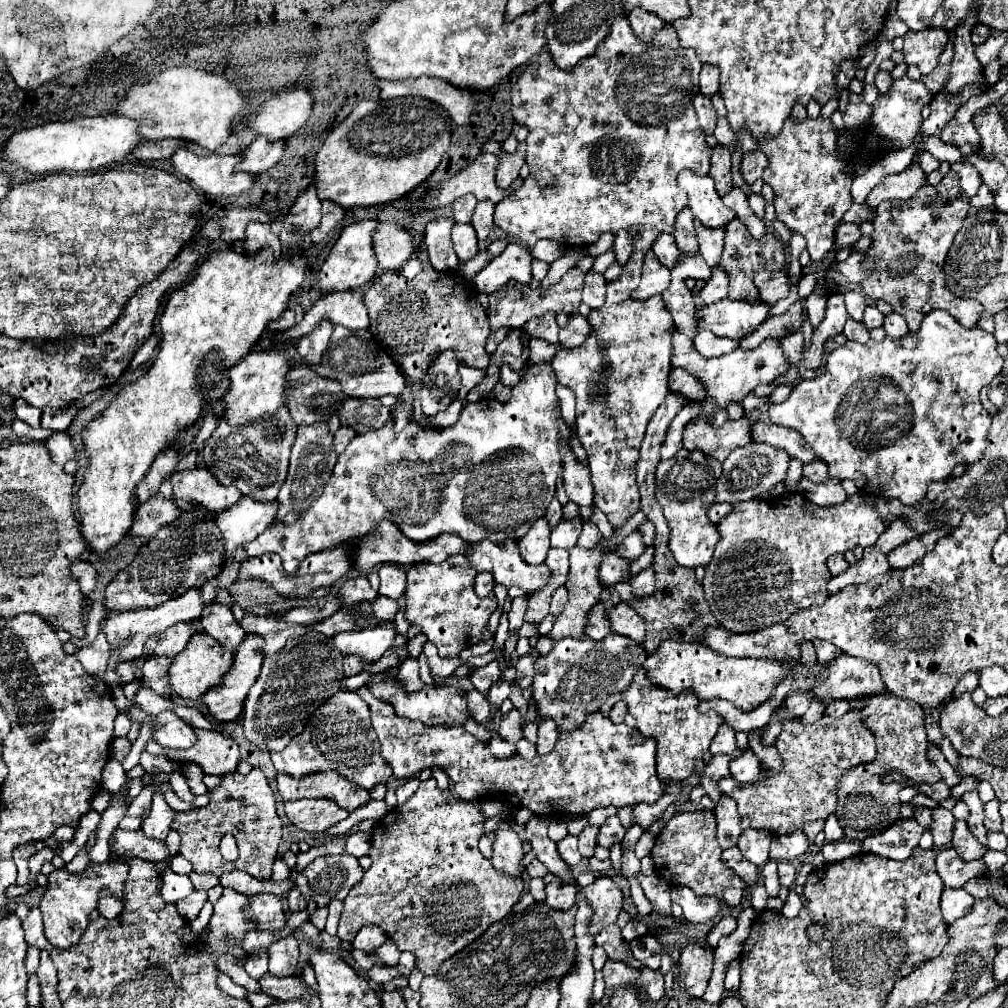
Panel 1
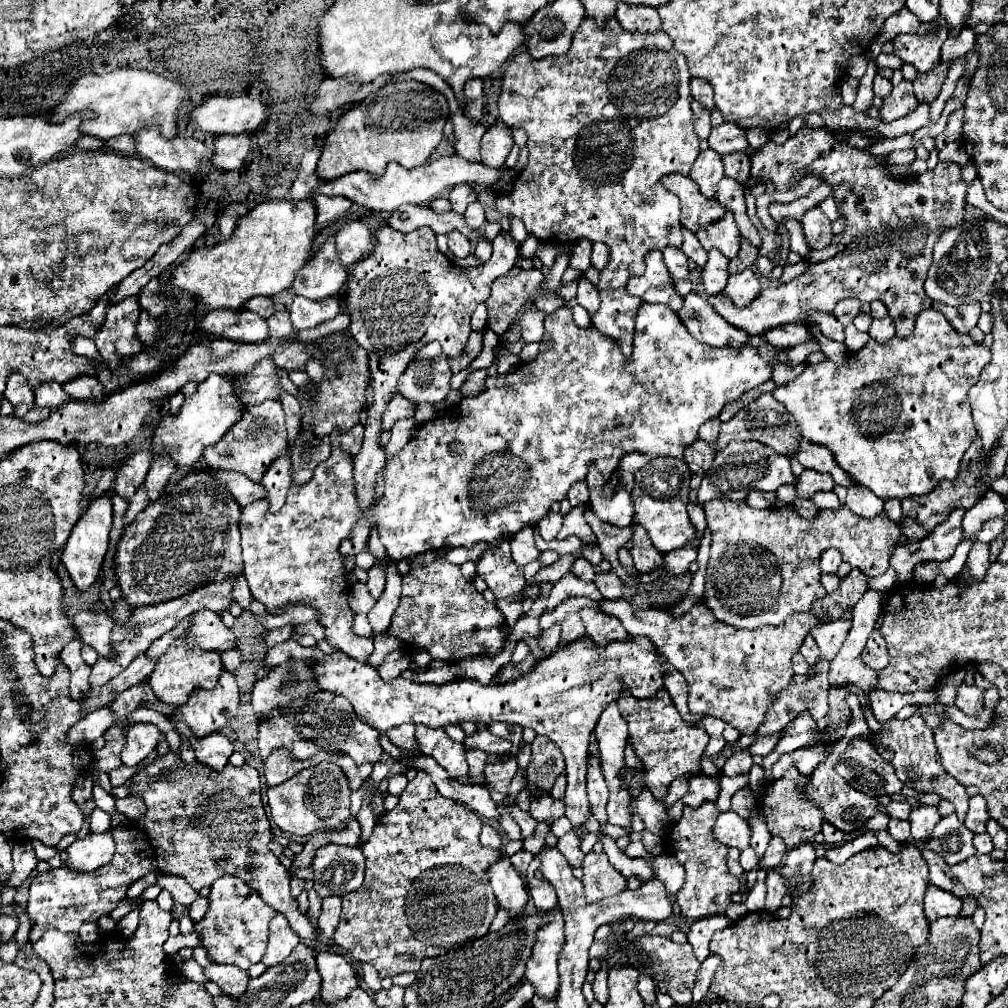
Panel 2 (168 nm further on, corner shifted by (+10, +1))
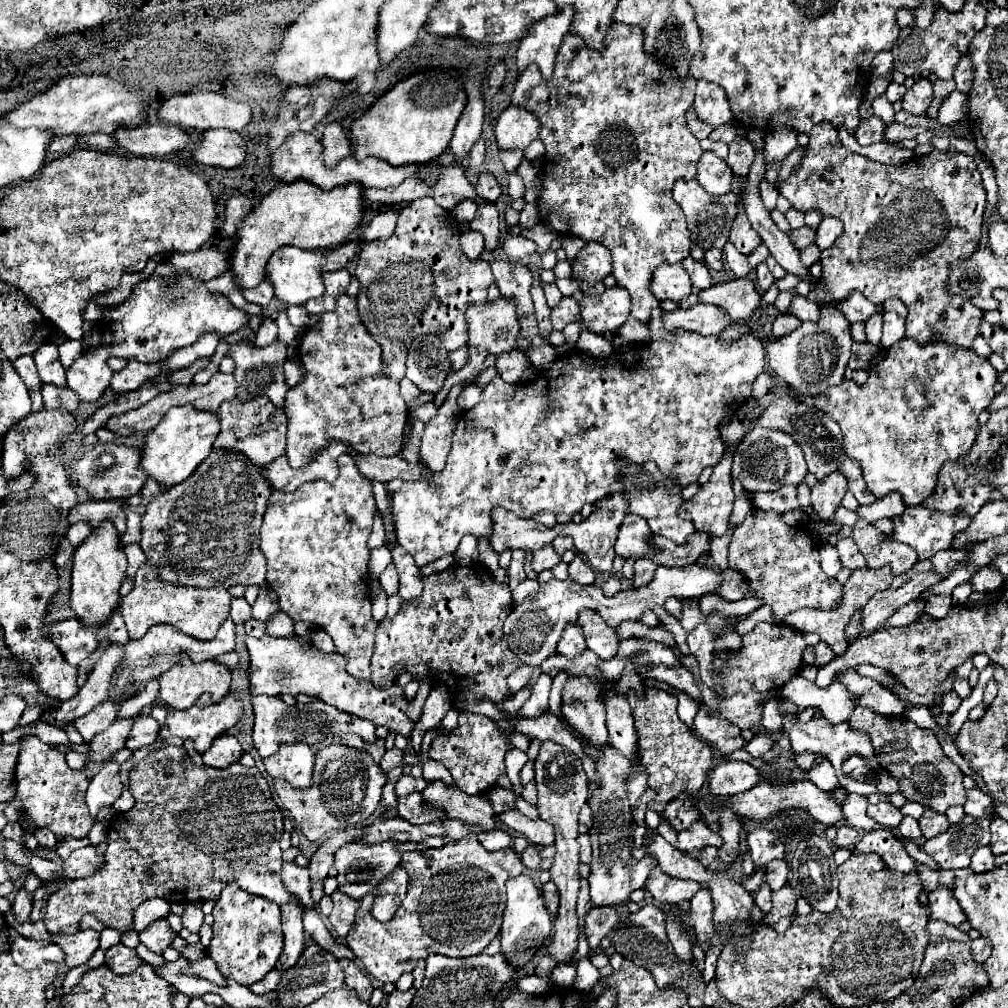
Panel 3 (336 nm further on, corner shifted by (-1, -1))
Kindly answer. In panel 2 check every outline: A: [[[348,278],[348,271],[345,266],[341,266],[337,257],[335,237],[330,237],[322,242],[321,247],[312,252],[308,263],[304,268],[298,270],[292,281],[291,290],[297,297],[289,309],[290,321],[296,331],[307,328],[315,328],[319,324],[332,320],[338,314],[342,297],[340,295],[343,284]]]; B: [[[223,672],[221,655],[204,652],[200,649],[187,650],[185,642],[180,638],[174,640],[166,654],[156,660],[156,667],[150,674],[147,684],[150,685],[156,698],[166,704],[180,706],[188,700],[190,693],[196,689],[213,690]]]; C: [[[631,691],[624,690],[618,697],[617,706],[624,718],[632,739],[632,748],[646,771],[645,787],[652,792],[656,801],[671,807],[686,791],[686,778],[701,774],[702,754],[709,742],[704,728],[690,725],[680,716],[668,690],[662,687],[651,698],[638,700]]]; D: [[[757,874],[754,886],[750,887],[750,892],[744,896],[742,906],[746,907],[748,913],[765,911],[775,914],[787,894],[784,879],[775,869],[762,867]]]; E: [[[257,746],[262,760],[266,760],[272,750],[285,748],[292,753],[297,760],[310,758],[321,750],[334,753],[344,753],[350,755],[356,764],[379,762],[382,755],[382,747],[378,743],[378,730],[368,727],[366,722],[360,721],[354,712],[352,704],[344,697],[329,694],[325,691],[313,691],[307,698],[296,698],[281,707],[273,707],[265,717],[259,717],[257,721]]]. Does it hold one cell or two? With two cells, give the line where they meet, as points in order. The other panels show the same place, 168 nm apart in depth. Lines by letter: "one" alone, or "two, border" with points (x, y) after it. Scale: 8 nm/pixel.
A: two, border (339, 294), (333, 293), (317, 300), (297, 295)
B: one
C: two, border (685, 778), (683, 776), (677, 777), (668, 786), (662, 800)
D: two, border (766, 869), (764, 879), (766, 890), (763, 910)
E: one

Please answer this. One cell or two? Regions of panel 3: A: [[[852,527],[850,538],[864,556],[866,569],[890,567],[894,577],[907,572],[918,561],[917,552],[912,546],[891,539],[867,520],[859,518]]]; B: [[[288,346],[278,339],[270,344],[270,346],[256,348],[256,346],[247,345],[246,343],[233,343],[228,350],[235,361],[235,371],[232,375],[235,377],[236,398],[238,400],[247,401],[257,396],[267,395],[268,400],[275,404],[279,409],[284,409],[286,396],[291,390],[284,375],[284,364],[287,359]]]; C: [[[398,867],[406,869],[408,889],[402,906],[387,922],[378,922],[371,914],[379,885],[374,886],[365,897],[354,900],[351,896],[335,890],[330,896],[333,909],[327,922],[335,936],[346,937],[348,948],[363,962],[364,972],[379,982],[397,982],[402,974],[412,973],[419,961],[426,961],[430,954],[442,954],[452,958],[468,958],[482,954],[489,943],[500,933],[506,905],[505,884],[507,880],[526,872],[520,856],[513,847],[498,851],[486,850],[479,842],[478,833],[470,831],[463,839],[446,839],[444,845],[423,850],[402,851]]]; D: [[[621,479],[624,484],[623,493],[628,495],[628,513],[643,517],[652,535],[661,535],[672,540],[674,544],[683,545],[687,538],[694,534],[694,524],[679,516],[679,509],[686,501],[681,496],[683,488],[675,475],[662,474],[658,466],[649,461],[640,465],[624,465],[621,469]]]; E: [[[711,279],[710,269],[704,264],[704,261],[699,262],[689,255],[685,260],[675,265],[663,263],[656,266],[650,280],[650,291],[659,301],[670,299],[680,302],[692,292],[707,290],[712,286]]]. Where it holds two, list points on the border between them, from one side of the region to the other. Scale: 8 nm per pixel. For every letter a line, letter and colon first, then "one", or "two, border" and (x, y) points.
A: one
B: one
C: two, border (359, 901), (354, 913), (354, 922), (346, 936)
D: one
E: two, border (682, 262), (682, 266), (691, 280), (691, 286), (694, 291)

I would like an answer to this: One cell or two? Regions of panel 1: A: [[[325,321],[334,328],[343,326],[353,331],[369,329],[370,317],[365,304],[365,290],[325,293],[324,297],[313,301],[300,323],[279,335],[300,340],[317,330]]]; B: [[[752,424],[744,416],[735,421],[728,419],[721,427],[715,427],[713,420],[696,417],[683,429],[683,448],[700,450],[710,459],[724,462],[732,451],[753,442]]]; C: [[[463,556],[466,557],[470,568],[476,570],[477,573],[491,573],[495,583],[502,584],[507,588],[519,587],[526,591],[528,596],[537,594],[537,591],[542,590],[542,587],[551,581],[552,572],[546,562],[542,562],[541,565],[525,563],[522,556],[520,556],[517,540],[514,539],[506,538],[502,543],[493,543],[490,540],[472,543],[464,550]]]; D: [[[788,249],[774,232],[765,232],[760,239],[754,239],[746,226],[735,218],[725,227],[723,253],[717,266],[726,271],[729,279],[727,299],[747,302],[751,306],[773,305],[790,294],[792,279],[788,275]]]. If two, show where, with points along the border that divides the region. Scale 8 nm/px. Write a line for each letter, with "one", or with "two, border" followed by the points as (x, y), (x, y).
A: one
B: one
C: one
D: two, border (785, 269), (762, 269), (753, 278), (758, 296), (763, 303)

